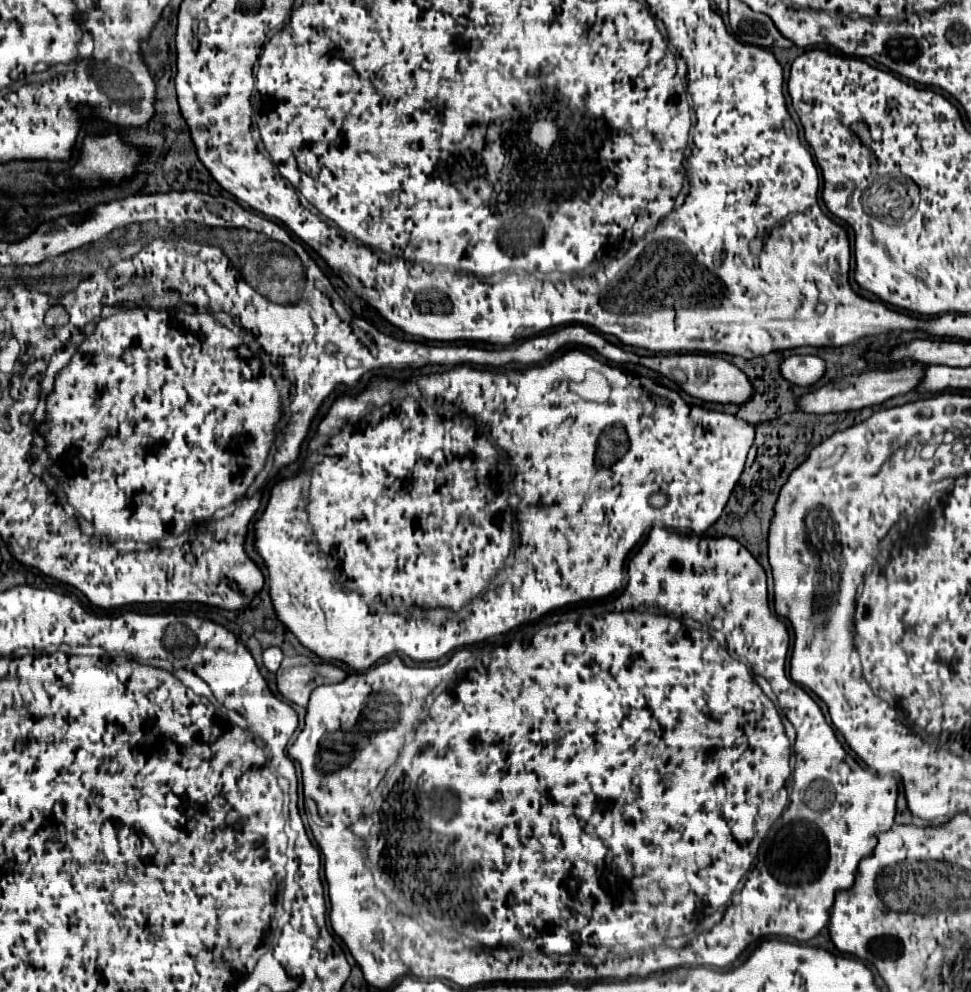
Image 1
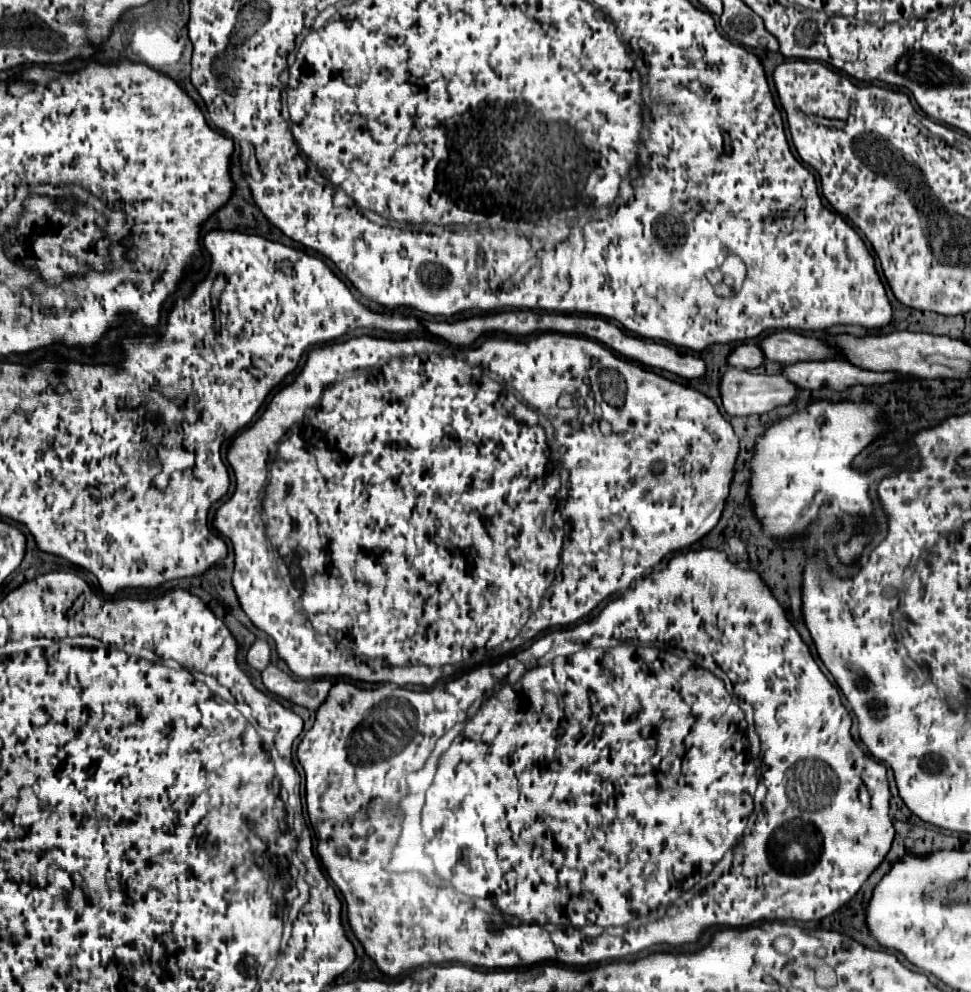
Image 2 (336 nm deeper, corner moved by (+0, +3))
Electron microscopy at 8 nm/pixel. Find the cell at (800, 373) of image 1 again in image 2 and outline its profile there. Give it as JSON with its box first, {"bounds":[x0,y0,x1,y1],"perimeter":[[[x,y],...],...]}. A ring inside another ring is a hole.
{"bounds":[728,343,764,369],"perimeter":[[[744,343],[730,351],[728,365],[738,369],[756,369],[764,363],[764,355],[756,343]]]}

